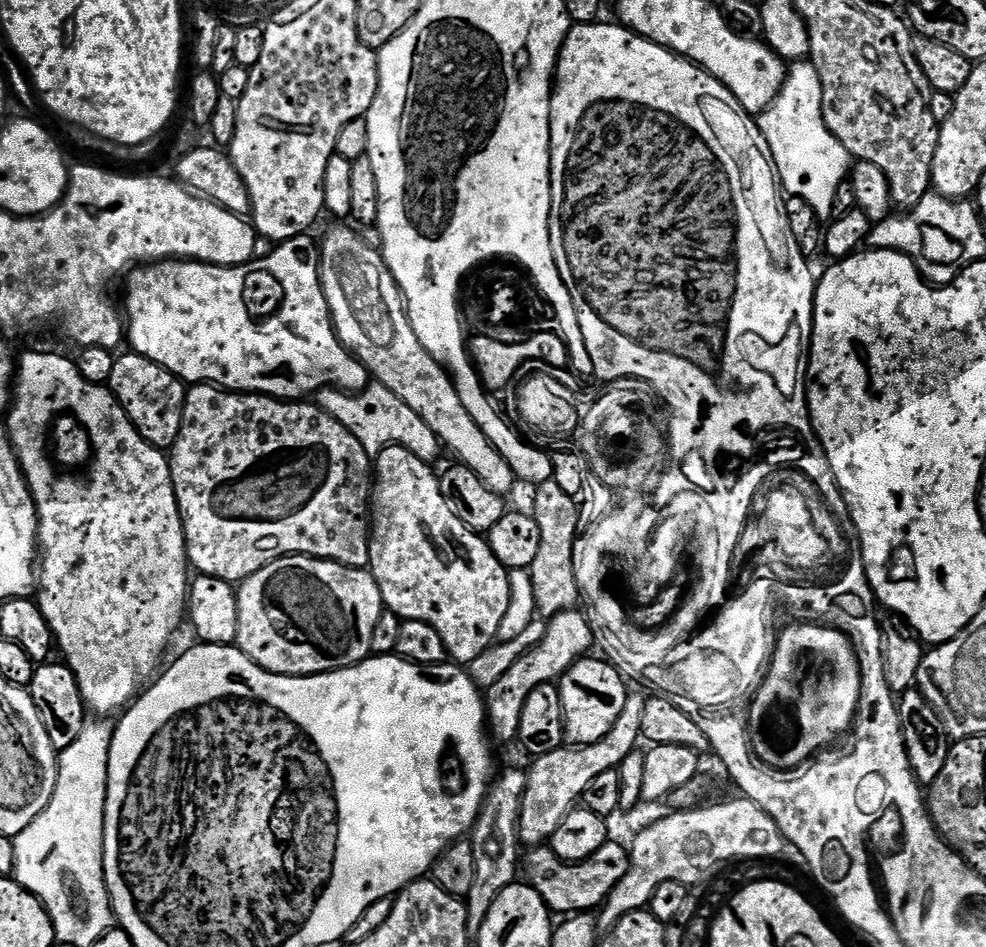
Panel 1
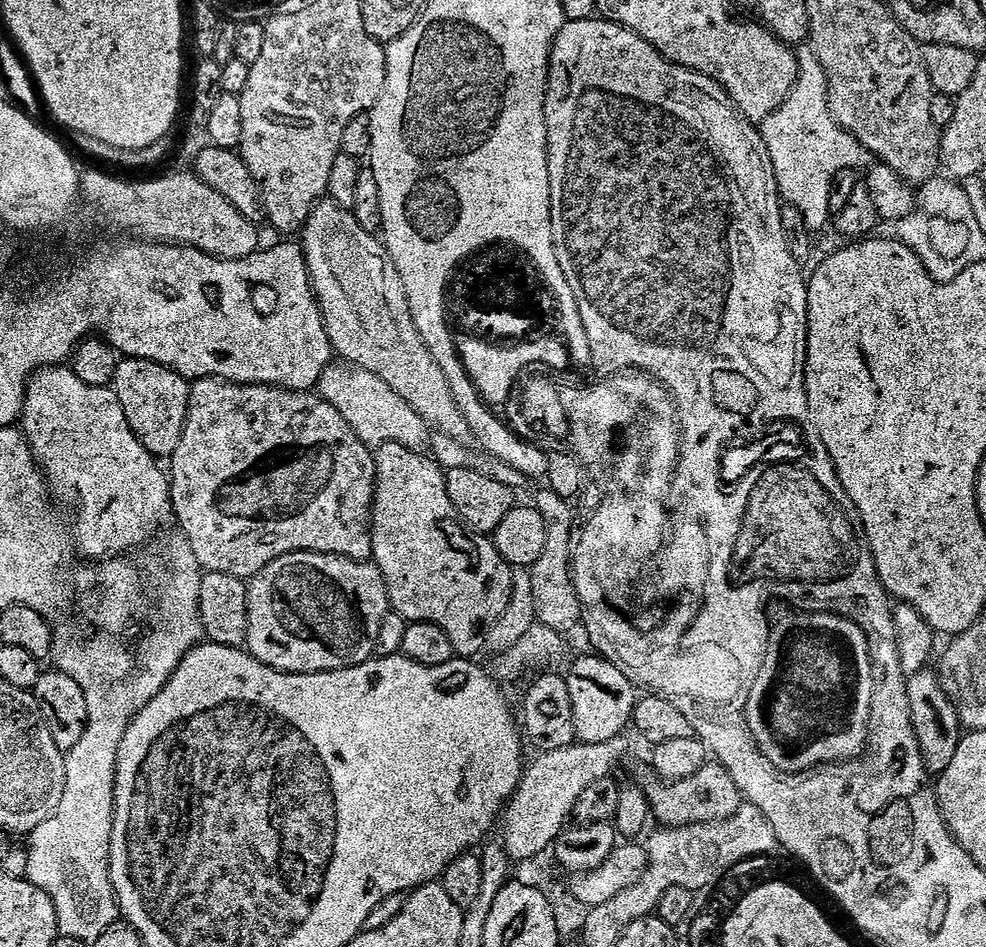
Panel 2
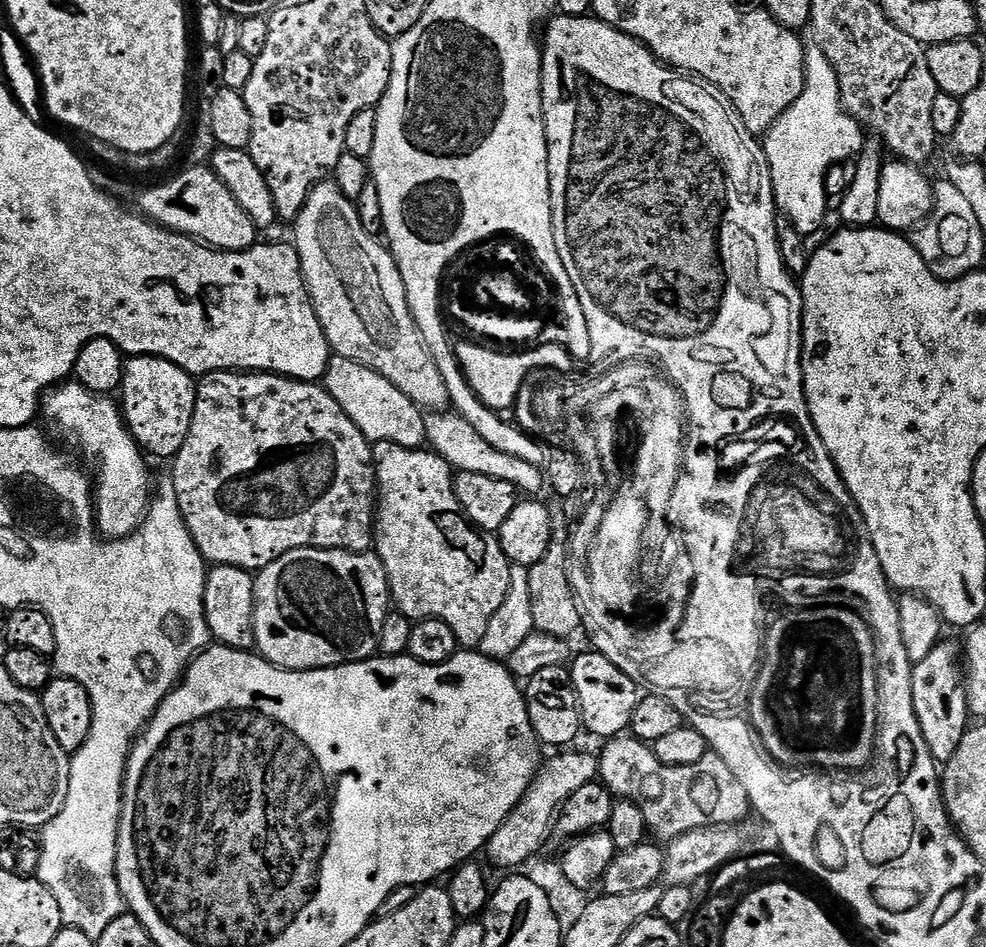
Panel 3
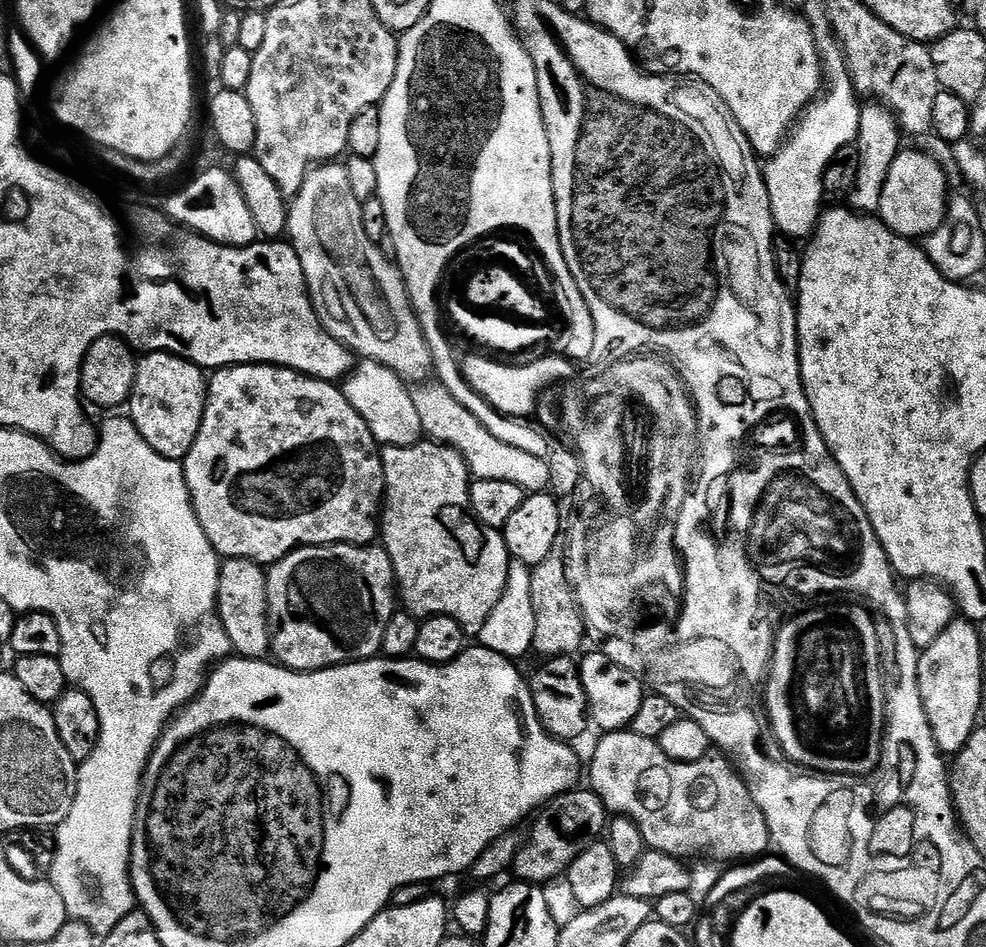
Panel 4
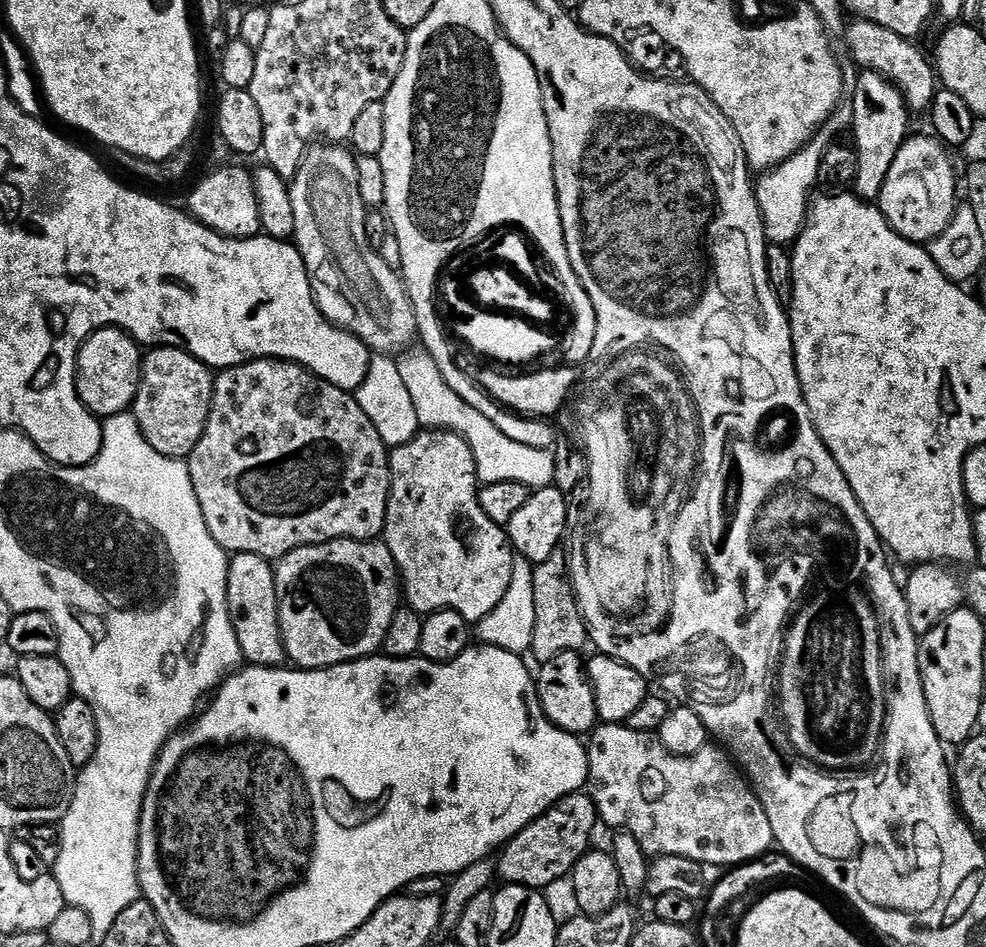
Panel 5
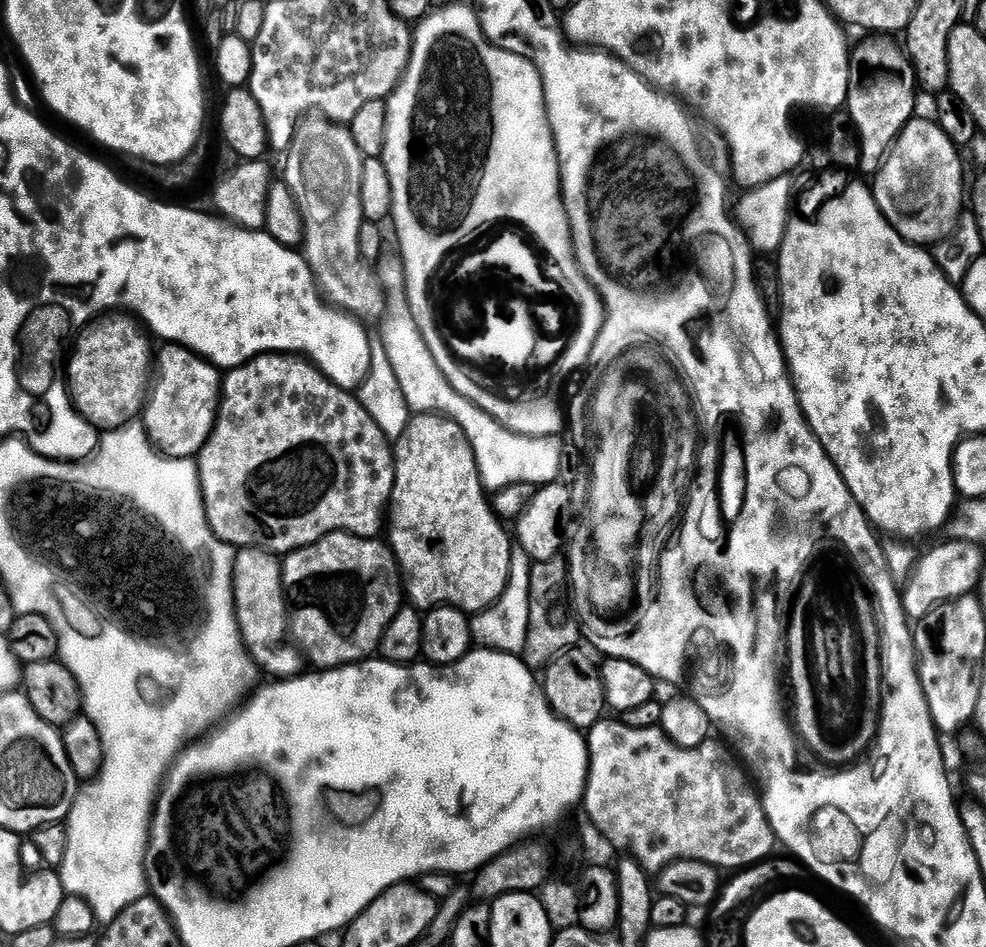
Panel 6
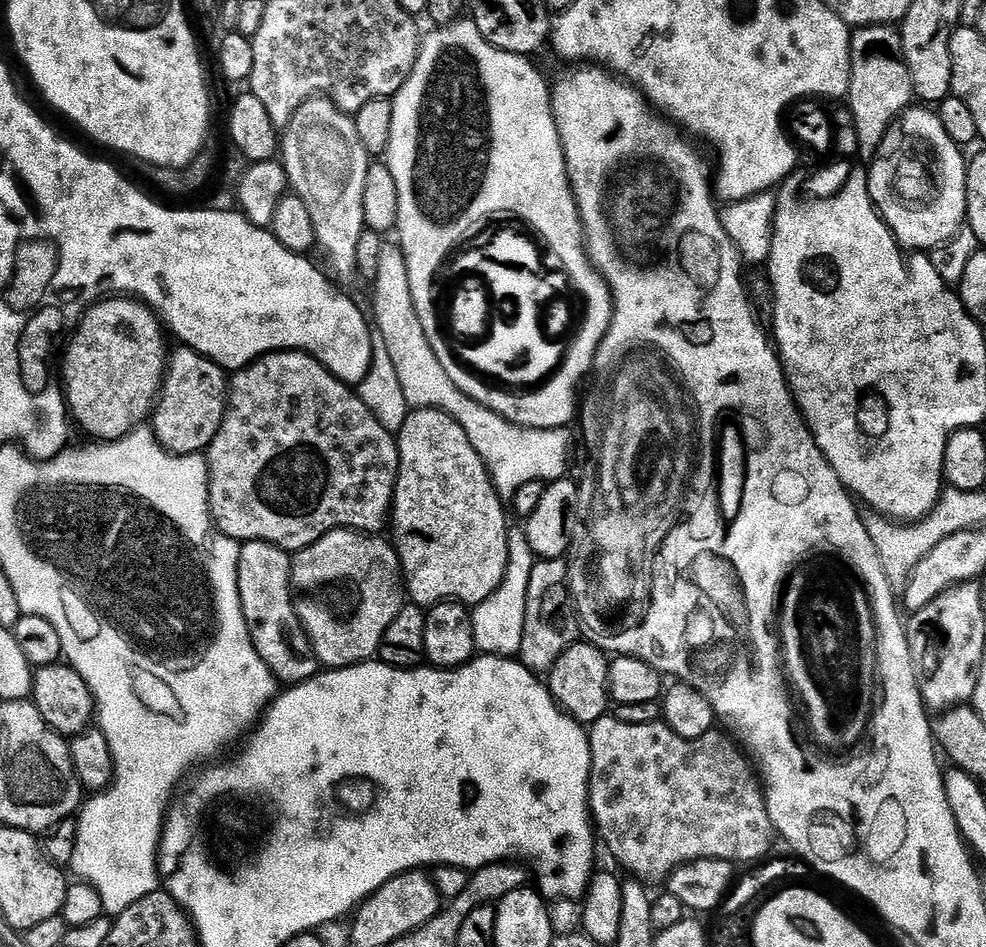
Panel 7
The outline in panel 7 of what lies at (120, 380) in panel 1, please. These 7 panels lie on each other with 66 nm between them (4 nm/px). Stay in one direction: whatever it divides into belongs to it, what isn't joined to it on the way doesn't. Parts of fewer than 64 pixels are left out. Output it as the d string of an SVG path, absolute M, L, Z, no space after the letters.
M187 346L177 349L173 356L171 353L167 357L164 382L150 416L150 427L168 453L195 456L212 445L212 439L222 426L224 411L228 409L230 380L225 369L207 356Z

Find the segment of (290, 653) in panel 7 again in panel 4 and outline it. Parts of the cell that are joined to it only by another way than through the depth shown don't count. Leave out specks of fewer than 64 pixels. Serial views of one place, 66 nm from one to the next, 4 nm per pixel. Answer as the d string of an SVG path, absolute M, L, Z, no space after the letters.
M225 559L220 565L216 590L216 615L232 643L232 652L246 660L259 660L270 652L268 635L268 574L252 560Z

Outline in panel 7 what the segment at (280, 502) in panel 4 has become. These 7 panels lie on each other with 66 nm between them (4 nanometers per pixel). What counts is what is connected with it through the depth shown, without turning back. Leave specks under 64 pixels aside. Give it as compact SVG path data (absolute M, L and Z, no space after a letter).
M281 350L278 352L269 352L268 355L260 357L259 360L252 361L246 368L241 368L231 377L228 385L228 409L224 411L222 418L222 426L218 430L218 434L212 439L212 445L206 450L206 459L208 462L208 506L212 513L212 519L215 527L221 534L231 539L243 542L245 540L257 540L258 542L266 542L273 544L279 548L283 548L289 554L301 552L303 548L308 548L314 542L318 542L327 532L332 532L336 528L351 528L354 532L363 532L365 534L380 534L385 531L386 525L390 520L392 511L392 499L396 497L396 479L400 473L400 446L397 437L386 430L386 426L382 426L382 422L378 422L378 418L374 418L374 414L370 414L370 410L366 406L366 402L362 402L362 398L349 385L340 380L336 375L328 370L325 364L315 360L311 354L303 350Z

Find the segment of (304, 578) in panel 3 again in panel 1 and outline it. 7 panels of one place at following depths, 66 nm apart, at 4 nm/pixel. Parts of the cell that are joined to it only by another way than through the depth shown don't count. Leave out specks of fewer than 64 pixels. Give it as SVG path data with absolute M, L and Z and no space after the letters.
M283 556L258 570L250 578L246 578L239 585L236 597L238 598L238 634L236 644L258 666L262 666L267 672L273 672L279 676L317 676L323 672L337 672L339 668L349 668L355 664L361 664L373 655L371 640L374 638L374 626L378 626L378 618L386 610L382 590L378 590L378 582L374 579L368 568L351 568L342 566L333 560L319 560L313 556Z

